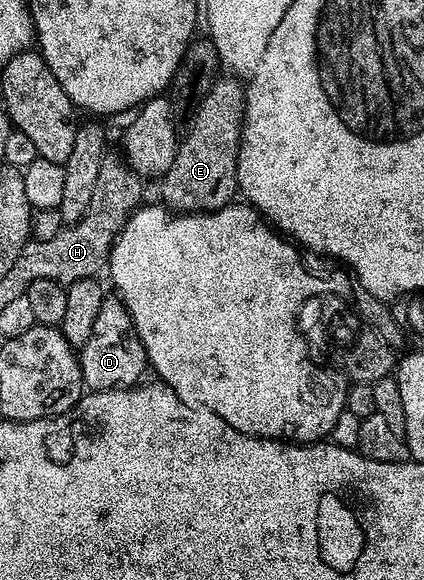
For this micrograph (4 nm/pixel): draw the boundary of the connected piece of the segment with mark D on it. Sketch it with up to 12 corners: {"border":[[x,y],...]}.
{"border":[[105,295],[79,349],[85,389],[141,383],[148,355],[124,303]]}

